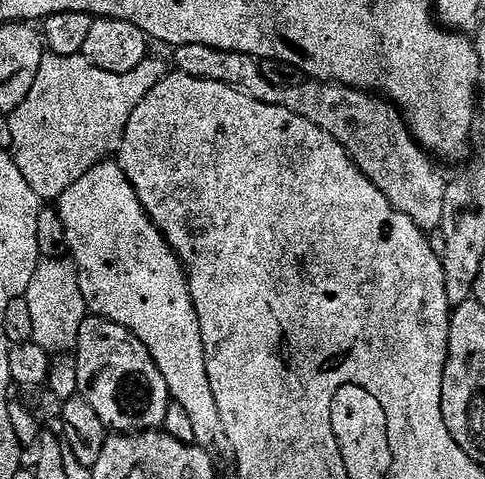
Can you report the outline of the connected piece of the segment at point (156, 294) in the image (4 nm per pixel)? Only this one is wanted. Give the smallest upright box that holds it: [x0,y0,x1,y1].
[57,162,224,449]

